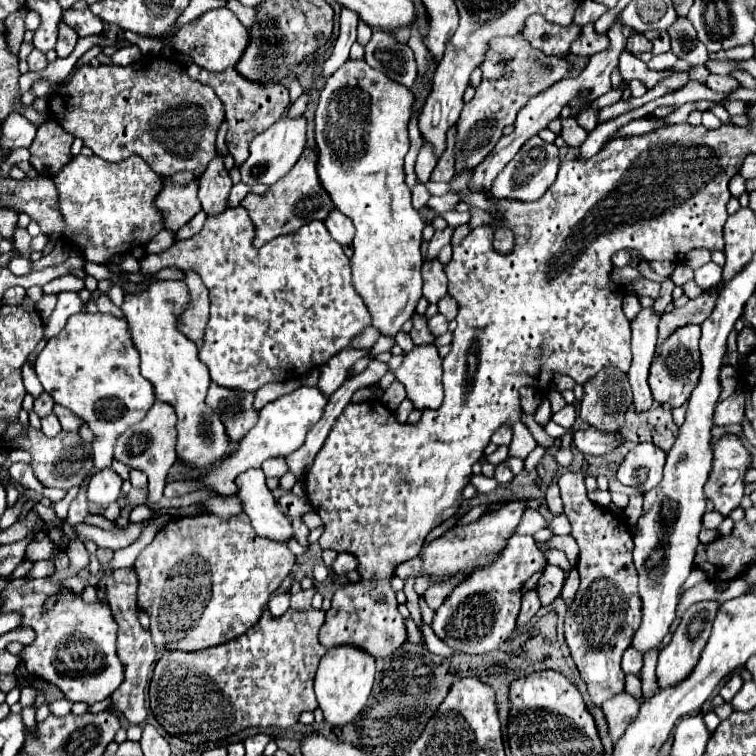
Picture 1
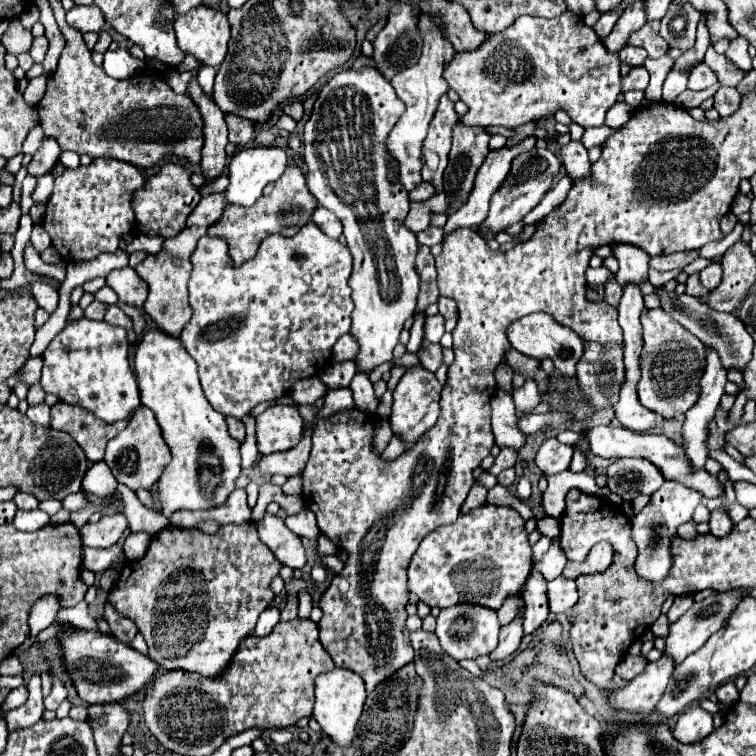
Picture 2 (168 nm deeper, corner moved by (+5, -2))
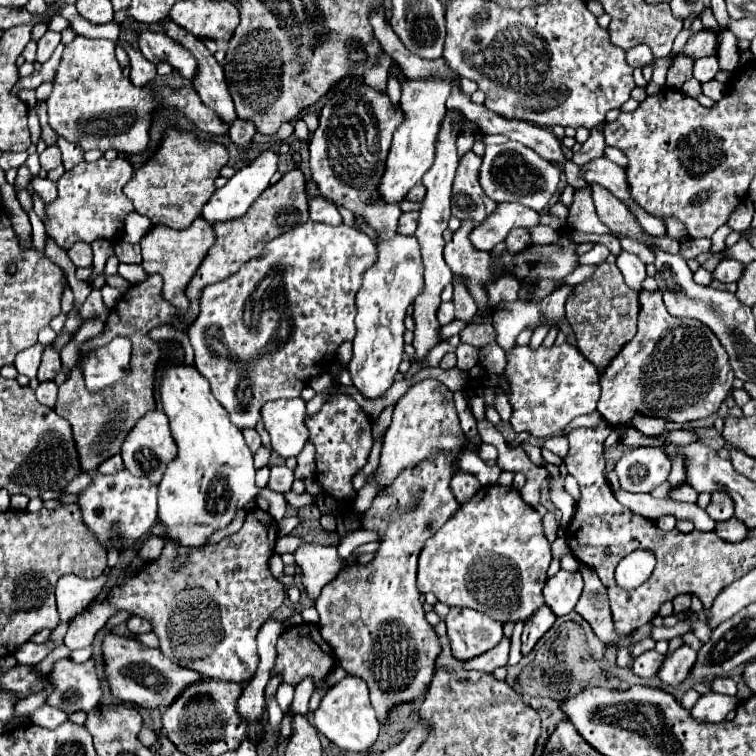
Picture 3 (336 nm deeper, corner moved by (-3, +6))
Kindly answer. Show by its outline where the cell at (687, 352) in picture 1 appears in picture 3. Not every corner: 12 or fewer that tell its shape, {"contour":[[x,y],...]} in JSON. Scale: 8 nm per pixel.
{"contour":[[640,291],[636,337],[600,373],[598,413],[688,423],[734,381],[696,319]]}

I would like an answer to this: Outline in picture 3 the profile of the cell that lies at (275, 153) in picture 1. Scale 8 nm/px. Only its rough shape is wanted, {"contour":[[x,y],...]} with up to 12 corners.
{"contour":[[278,155],[248,161],[202,209],[210,225],[242,217],[270,185]]}

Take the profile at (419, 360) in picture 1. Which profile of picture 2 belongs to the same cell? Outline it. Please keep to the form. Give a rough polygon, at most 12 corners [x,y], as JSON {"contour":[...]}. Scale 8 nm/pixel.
{"contour":[[408,367],[394,389],[392,431],[408,445],[440,413],[440,381]]}

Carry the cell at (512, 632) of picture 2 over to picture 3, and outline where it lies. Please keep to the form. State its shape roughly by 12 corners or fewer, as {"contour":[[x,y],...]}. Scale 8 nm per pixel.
{"contour":[[510,639],[496,649],[466,661],[464,669],[492,675],[494,669],[506,665]]}

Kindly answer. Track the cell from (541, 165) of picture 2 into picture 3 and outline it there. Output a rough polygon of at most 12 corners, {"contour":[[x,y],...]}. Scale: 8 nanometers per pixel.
{"contour":[[516,203],[498,205],[470,233],[478,251],[492,251],[516,227],[540,215]]}

